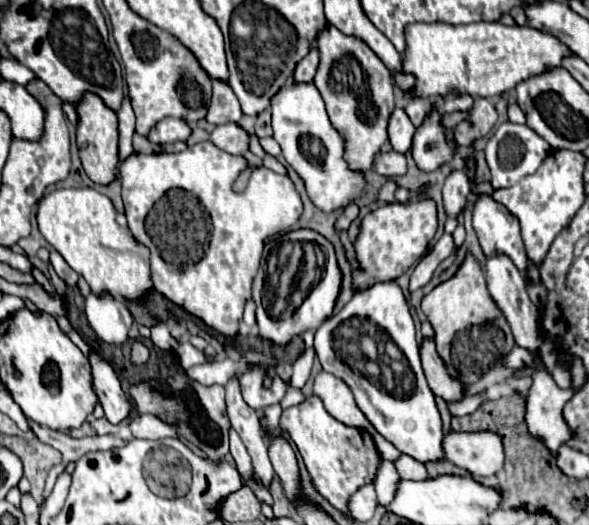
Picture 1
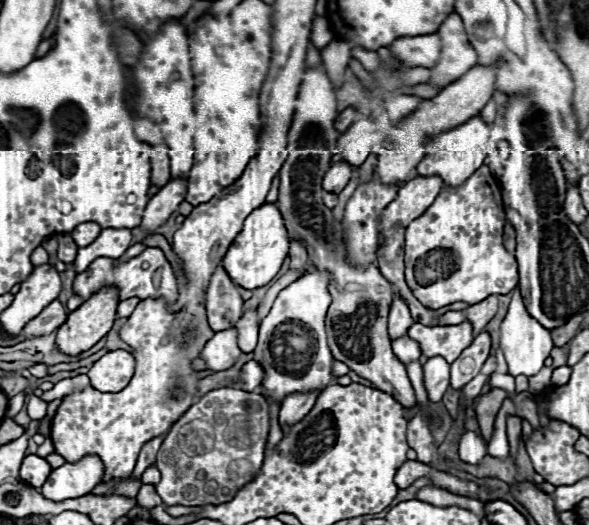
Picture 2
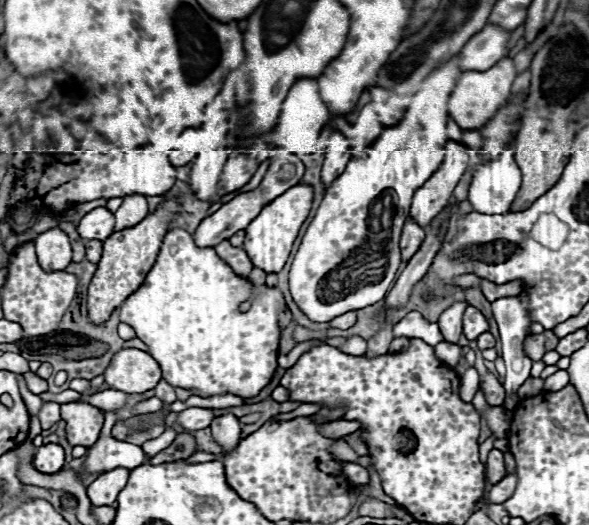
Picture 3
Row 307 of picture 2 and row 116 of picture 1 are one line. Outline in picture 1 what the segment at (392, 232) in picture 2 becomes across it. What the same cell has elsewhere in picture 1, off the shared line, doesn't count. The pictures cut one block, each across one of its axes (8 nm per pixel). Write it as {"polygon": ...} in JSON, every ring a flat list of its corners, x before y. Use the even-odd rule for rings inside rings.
{"polygon":[[418,98,418,100,408,100,408,104,404,106,404,112,412,120,412,124,418,126,424,120,424,116,430,112,430,108,432,108,432,98,426,98,426,100]]}

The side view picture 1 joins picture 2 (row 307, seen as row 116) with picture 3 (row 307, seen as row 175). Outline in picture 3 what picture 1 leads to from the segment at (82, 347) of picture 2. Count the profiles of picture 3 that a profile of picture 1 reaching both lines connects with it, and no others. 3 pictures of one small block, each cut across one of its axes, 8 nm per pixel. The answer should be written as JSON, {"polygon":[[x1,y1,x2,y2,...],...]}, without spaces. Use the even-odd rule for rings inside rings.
{"polygon":[[166,200,158,204,156,212,152,216,146,216,140,224,114,232,104,240,104,254,98,262,98,270,88,286,88,320,96,326,104,324,112,310,118,308,132,292,138,290,142,280,146,278,148,270,154,266,160,242,168,230,168,222,180,212,178,200]]}

